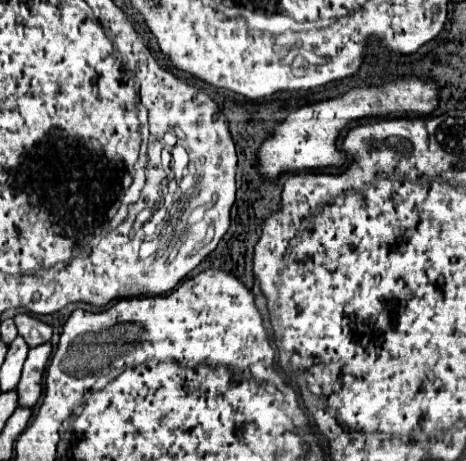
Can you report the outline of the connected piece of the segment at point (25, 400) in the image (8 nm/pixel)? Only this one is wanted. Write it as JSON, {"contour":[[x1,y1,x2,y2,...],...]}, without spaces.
{"contour":[[42,344,40,348,34,348,28,352,28,358,22,368,22,378,16,386,18,408,36,406,36,402,42,394,42,376,44,376,44,368,48,364,50,354,52,354,50,344]]}

